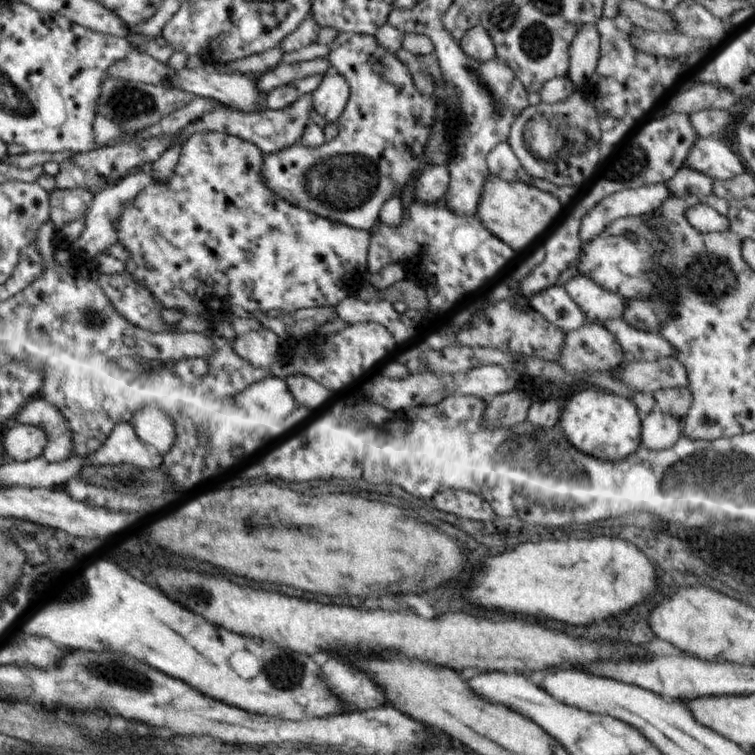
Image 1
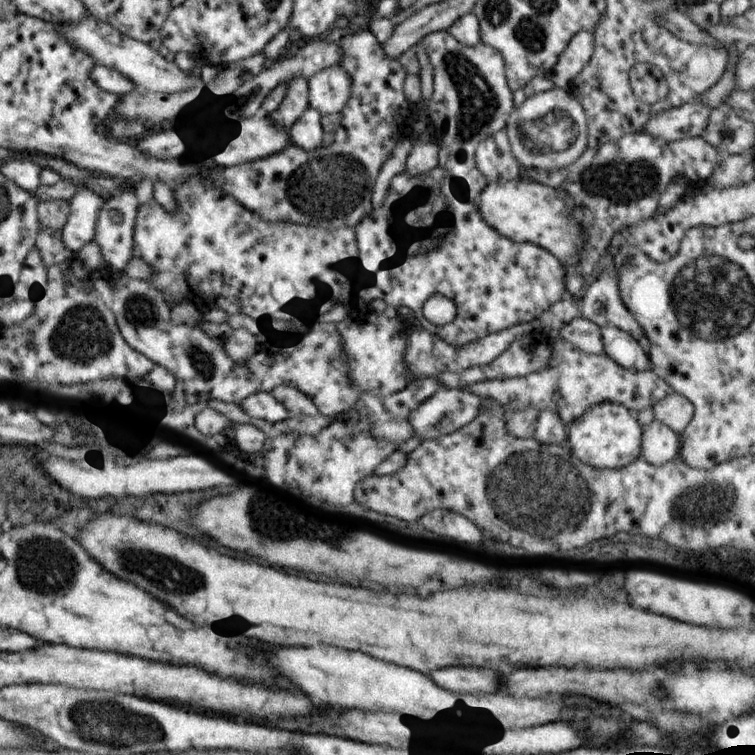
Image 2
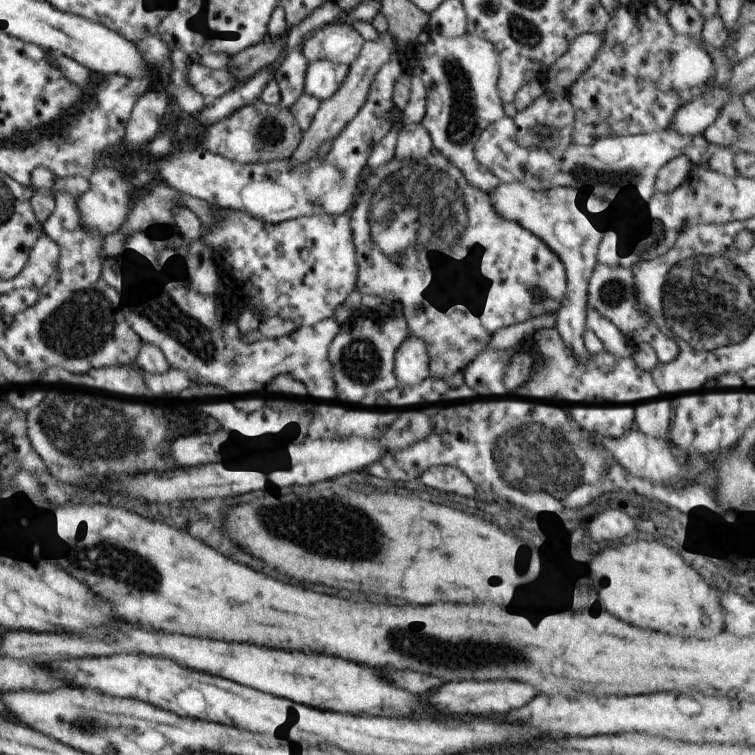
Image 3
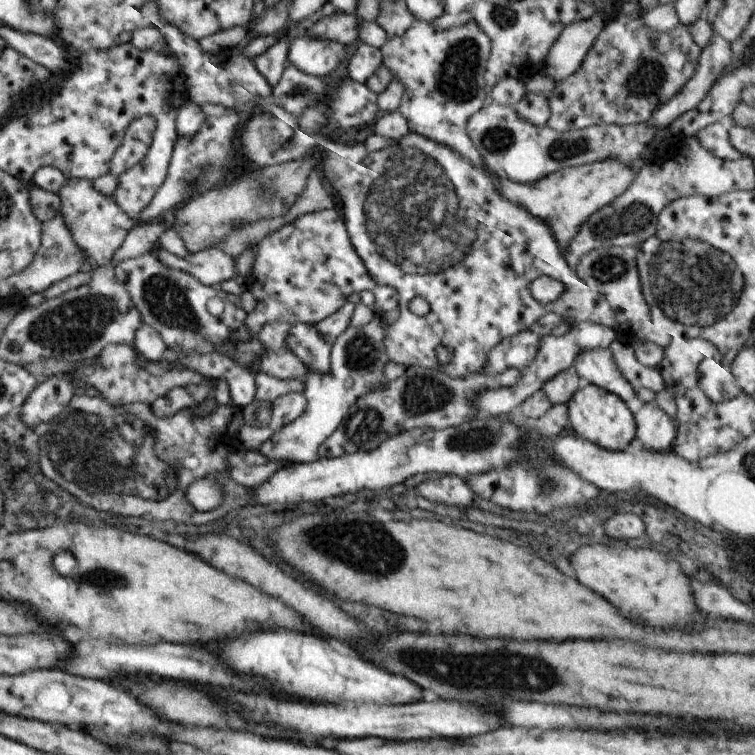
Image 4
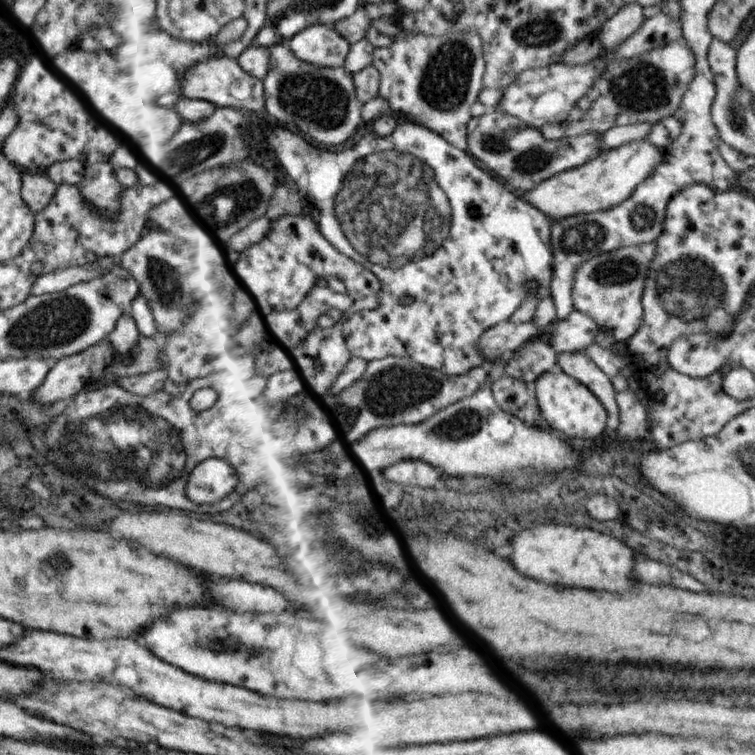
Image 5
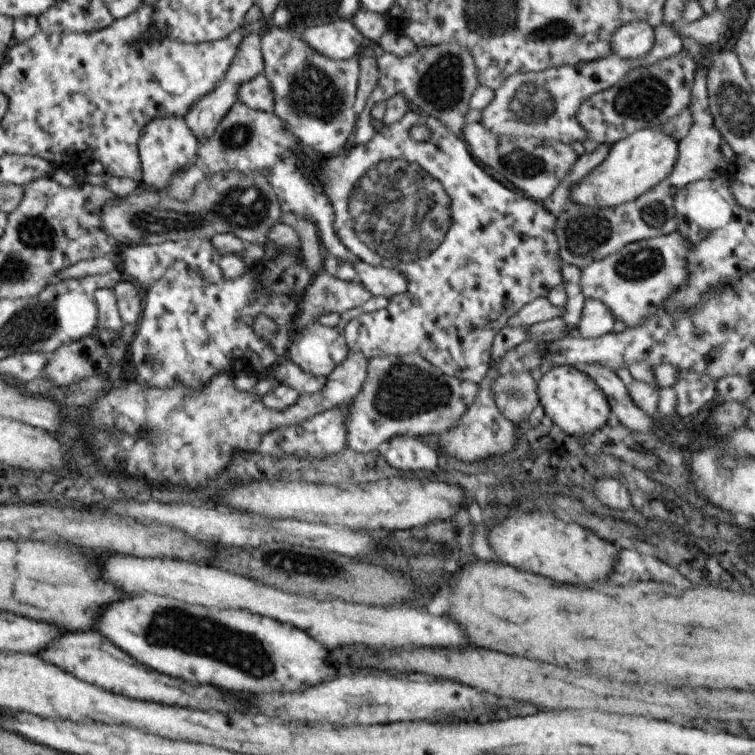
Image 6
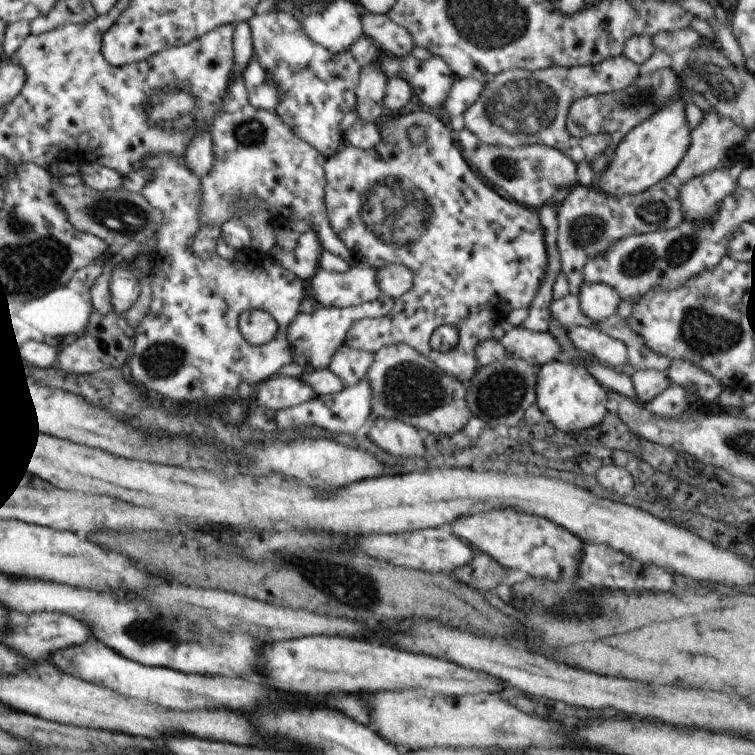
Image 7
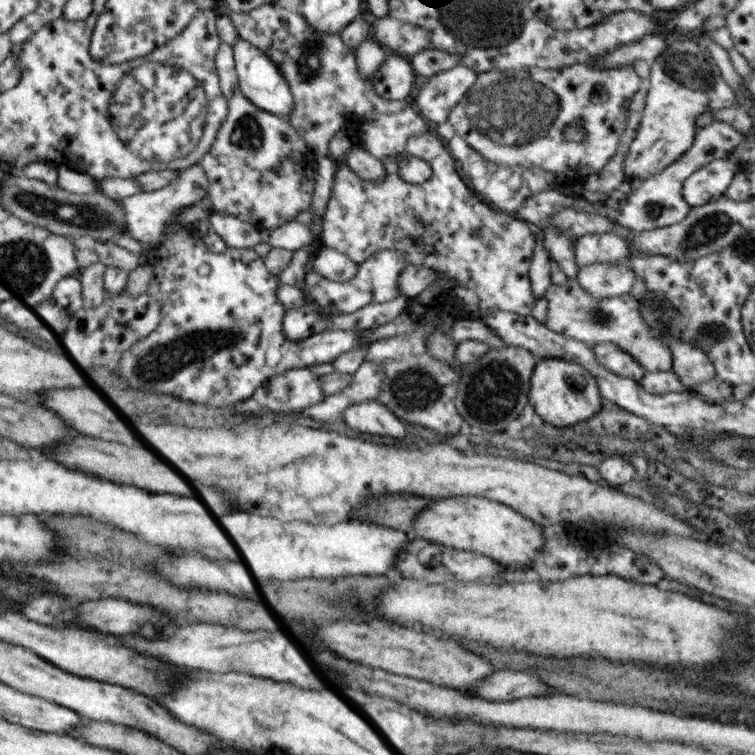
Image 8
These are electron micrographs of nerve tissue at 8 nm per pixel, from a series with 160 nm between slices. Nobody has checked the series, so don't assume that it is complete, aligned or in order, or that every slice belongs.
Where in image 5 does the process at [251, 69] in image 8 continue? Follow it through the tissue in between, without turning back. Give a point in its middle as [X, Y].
[221, 80]

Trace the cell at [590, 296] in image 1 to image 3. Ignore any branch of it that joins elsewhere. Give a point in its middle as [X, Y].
[612, 291]

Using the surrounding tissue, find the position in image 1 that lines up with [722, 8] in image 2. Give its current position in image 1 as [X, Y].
[728, 17]

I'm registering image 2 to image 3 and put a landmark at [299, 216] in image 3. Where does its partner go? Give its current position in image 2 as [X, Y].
[295, 223]

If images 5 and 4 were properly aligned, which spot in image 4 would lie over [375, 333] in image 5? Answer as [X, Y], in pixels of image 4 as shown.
[396, 341]

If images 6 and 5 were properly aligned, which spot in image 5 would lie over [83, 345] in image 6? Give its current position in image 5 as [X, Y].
[95, 345]

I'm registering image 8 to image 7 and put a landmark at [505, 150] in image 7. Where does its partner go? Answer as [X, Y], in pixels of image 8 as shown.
[503, 152]

